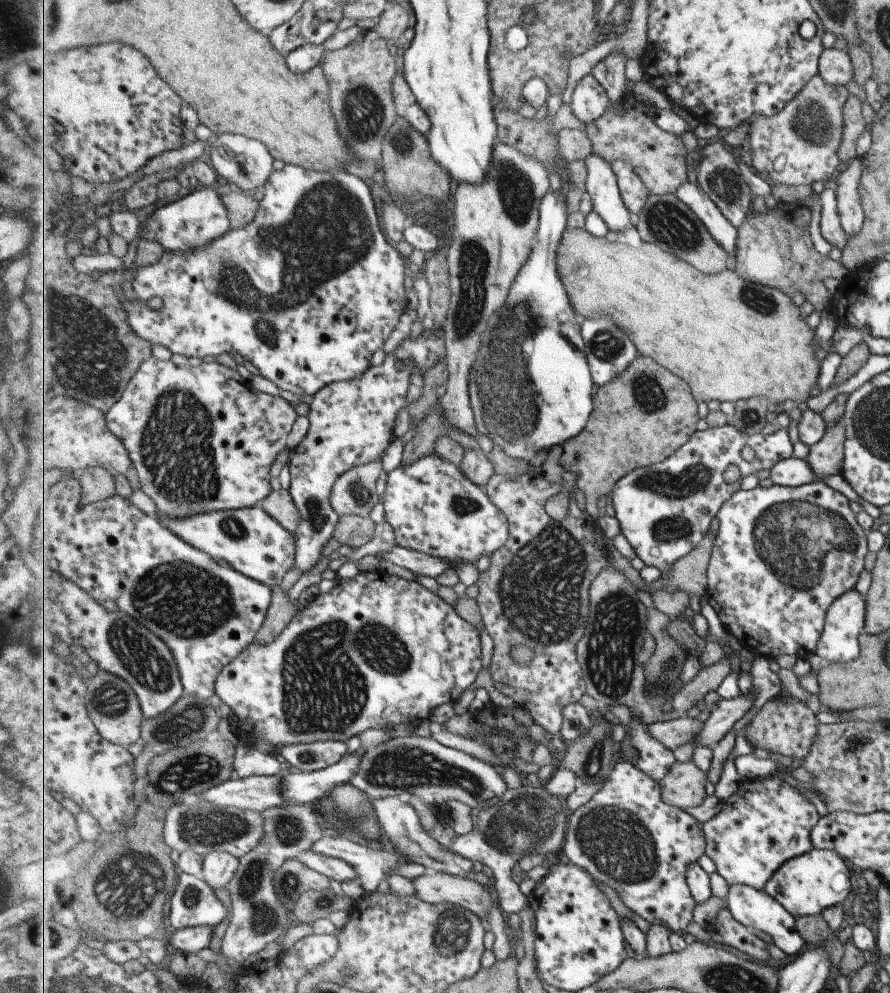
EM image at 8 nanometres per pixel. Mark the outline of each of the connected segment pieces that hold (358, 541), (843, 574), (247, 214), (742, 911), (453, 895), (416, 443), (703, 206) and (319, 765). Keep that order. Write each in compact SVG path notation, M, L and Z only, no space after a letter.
M357 515L341 516L337 524L335 539L341 545L361 548L373 540L377 525L371 518Z
M813 481L797 488L772 485L770 487L758 486L748 491L740 490L733 495L728 503L724 504L718 514L720 525L713 547L712 559L708 568L708 602L716 611L718 618L725 623L727 630L733 634L743 646L755 654L765 654L774 659L777 654L793 654L797 658L808 659L810 654L816 650L817 640L823 628L825 612L829 604L841 596L849 588L856 586L857 579L863 569L863 558L867 554L866 532L856 520L856 514L849 506L849 500L840 492L832 489L821 481Z
M241 189L237 192L229 191L222 197L222 200L225 208L228 208L230 230L239 230L239 228L249 226L259 211L260 201L255 200L253 194L243 192Z
M735 884L730 886L726 901L731 914L741 924L756 929L758 932L763 931L769 934L772 942L787 955L798 957L806 947L801 934L796 930L796 918L767 891L757 890L757 888L747 884Z
M428 869L423 875L417 877L414 882L415 890L417 890L417 895L421 900L431 904L453 903L463 908L468 908L471 912L477 913L477 916L482 918L485 926L487 926L486 918L489 914L489 909L497 907L495 902L493 904L491 894L489 894L487 888L483 884L479 884L477 880Z
M441 405L433 408L429 412L429 420L419 422L417 428L419 428L417 436L402 446L399 466L411 466L411 464L415 464L417 460L421 460L425 456L435 455L435 444L441 436L453 438L455 442L459 442L463 446L465 451L478 448L478 444L473 437L453 426L449 426L449 424L445 424Z
M684 182L681 188L678 188L677 194L685 204L689 205L689 208L697 213L697 216L701 217L709 232L712 232L713 238L725 248L725 252L729 254L731 260L729 266L734 268L734 264L737 262L738 228L731 224L715 201L698 183Z
M328 740L307 744L287 744L281 753L286 762L291 765L291 769L317 772L337 764L347 756L349 749L343 741Z

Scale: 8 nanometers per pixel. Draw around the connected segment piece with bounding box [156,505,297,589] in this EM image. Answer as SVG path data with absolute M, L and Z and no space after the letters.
M261 505L229 511L201 512L201 514L191 514L191 516L156 516L156 518L187 544L192 544L195 548L210 554L215 560L225 560L241 574L245 574L253 580L259 580L272 589L275 586L282 586L285 574L293 568L296 562L297 546L294 531L291 528L285 528Z

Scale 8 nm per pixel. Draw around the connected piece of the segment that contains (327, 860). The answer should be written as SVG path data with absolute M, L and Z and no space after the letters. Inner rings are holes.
M311 849L303 852L299 859L307 864L309 868L313 868L313 870L317 870L317 872L339 883L348 880L358 881L359 874L357 874L355 868L353 868L349 862L345 862L345 860L321 856L321 854L317 854L317 852L313 852Z

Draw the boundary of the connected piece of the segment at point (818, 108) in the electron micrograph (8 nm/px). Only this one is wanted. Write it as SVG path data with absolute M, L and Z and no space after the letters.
M813 76L779 114L752 119L749 140L754 170L759 174L766 172L776 184L799 186L825 182L839 164L837 148L841 144L845 100L844 86L827 86L820 76Z

